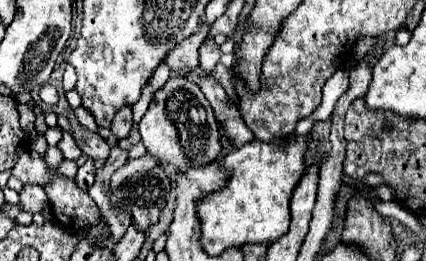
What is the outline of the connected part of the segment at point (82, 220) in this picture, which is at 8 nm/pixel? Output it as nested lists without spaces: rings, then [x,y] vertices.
[[[49,146],[45,162],[51,166],[53,172],[51,182],[45,186],[53,208],[53,218],[69,232],[81,232],[89,228],[89,224],[95,224],[101,218],[101,212],[91,196],[81,190],[75,180],[57,174],[57,164],[63,162],[63,154],[57,146]]]

